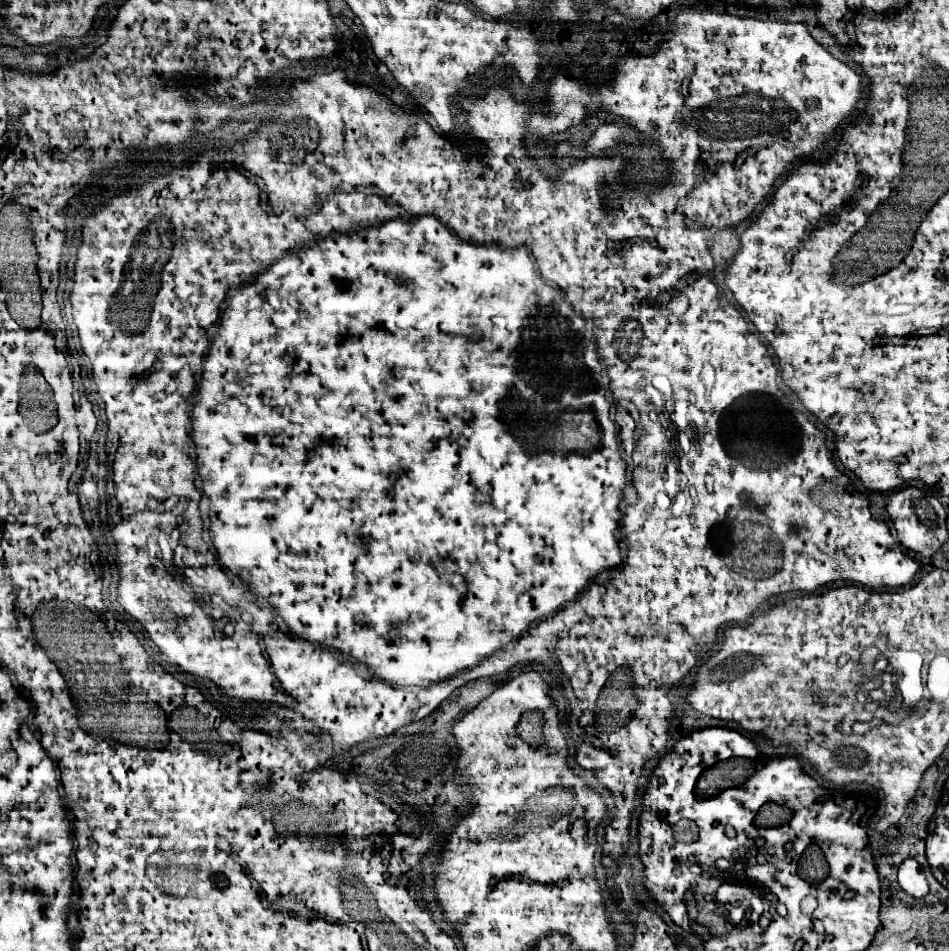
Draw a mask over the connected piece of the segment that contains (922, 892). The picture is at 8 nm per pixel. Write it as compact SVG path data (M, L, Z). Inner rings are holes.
M908 858L902 862L898 870L898 884L906 894L914 898L922 898L928 894L928 882L924 878L920 864L914 858Z

